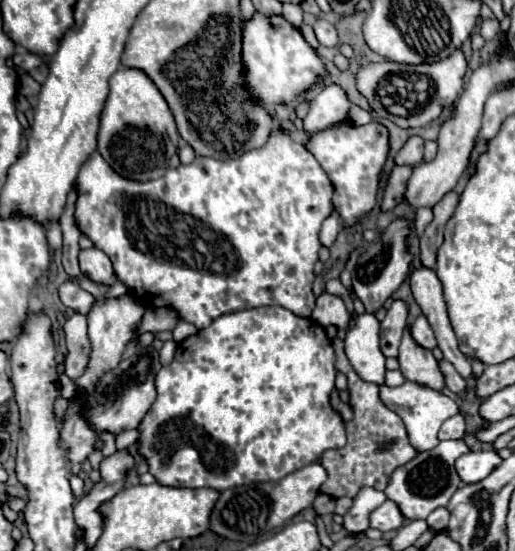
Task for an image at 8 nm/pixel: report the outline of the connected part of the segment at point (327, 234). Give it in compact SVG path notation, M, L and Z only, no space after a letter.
M333 212L333 214L323 222L323 226L321 226L321 232L319 232L321 244L329 248L329 246L335 242L339 230L341 230L341 218L339 218L337 212Z

